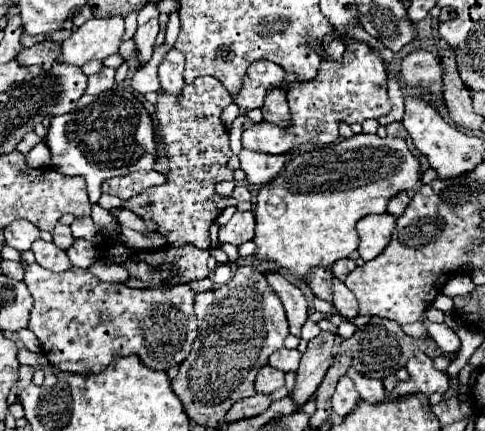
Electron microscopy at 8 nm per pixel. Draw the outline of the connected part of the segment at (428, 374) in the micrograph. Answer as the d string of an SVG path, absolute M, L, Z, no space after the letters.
M417 354L407 362L407 372L409 380L407 382L397 382L395 390L389 394L393 400L401 400L413 394L445 394L449 388L449 376L445 372L439 372L433 366L433 360L429 360L425 354Z

